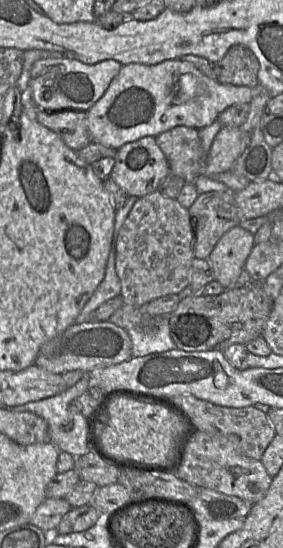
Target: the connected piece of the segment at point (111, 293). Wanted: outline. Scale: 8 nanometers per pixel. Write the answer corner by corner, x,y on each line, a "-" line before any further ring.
114,237
112,248
106,264
105,275
88,302
82,308
77,323
93,320
94,311
105,301
120,295
121,284
115,270
115,245

